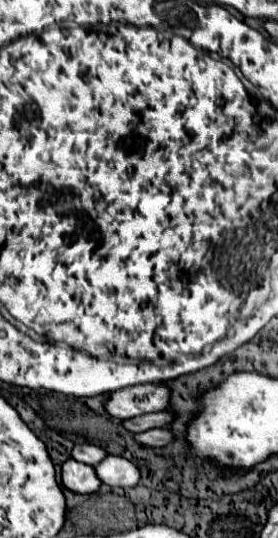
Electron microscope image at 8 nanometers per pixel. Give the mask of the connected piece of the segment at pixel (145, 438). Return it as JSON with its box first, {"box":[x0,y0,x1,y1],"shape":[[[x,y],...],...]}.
{"box":[135,428,173,448],"shape":[[[155,428],[155,430],[147,430],[141,434],[135,434],[135,442],[147,446],[147,448],[157,448],[157,446],[165,446],[173,440],[171,430],[165,428]]]}

